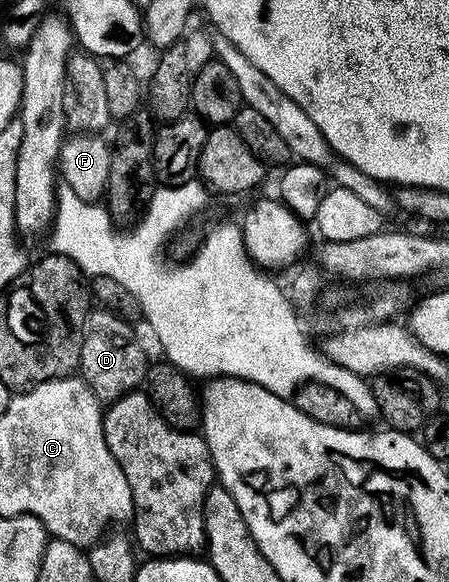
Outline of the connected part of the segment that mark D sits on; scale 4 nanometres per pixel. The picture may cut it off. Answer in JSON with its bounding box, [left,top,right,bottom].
[79,310,149,404]

